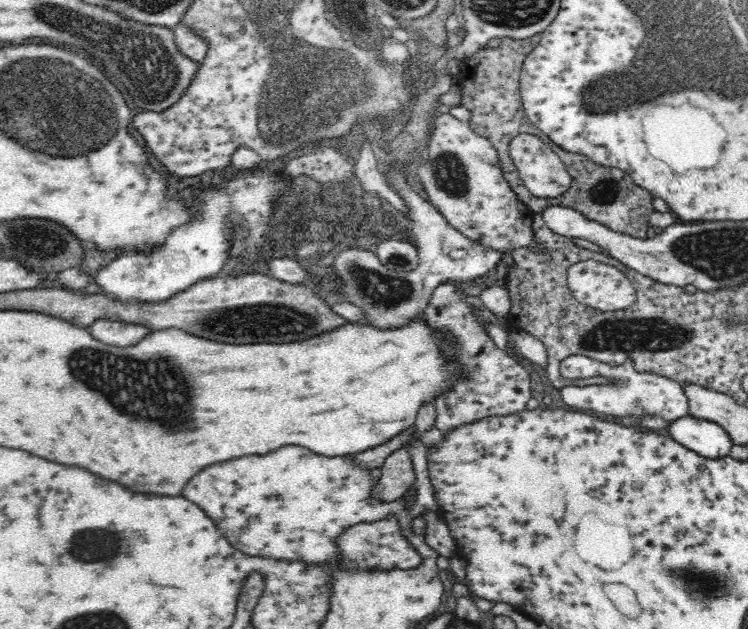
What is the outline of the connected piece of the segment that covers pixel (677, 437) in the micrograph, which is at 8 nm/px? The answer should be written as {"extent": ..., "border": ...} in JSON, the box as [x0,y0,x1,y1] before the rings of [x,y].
{"extent":[666,414,732,459],"border":[[[686,414],[682,418],[676,418],[676,420],[668,422],[666,429],[672,440],[704,458],[714,459],[728,456],[728,450],[732,448],[732,441],[730,441],[728,433],[719,424],[694,418],[691,414]]]}

